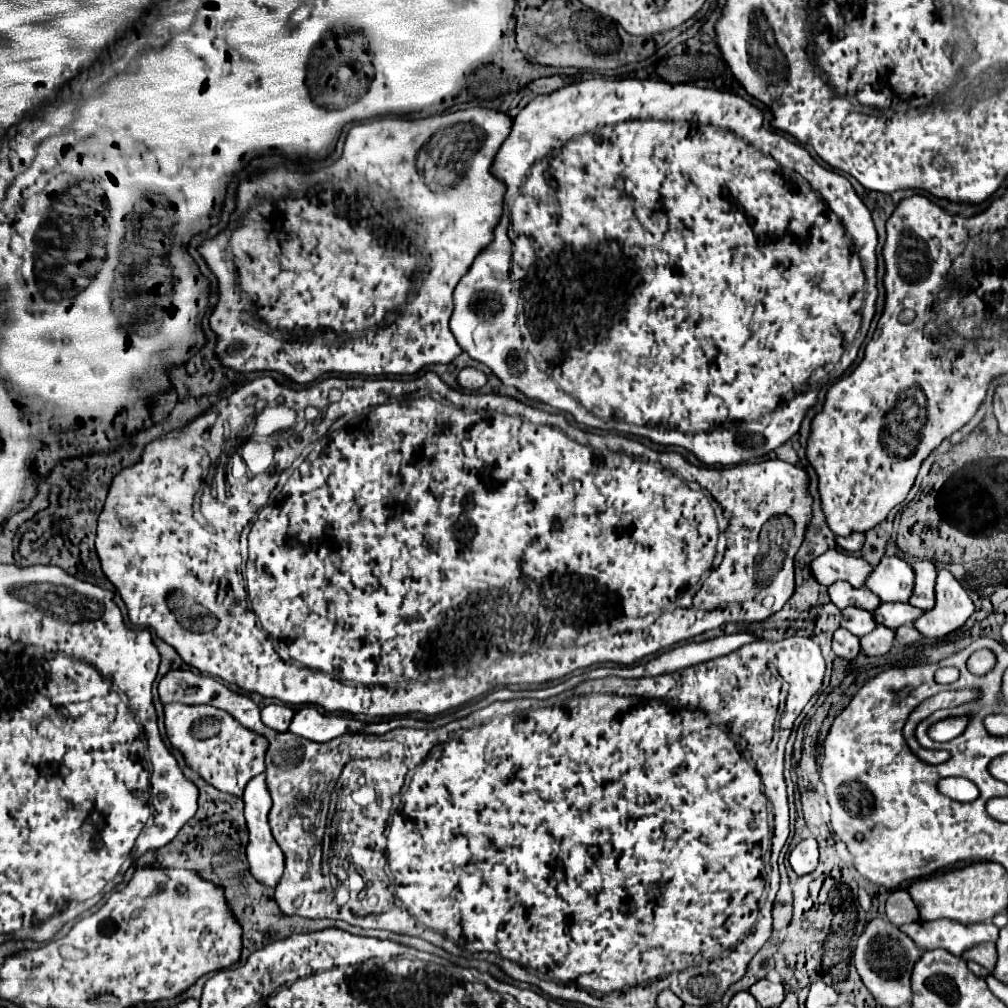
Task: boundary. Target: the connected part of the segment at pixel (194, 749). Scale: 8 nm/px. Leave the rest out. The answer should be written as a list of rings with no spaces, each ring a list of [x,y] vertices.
[[[165,705],[165,731],[169,743],[183,753],[185,763],[217,791],[241,797],[247,781],[265,771],[265,737],[245,729],[229,713],[211,705]]]

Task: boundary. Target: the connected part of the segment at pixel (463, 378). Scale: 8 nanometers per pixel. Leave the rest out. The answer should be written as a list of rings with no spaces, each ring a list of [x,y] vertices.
[[[465,367],[465,369],[461,369],[457,379],[459,379],[459,385],[465,387],[465,389],[469,389],[469,391],[477,391],[477,389],[481,389],[481,387],[487,383],[485,373],[479,371],[479,369],[475,369],[475,367]]]

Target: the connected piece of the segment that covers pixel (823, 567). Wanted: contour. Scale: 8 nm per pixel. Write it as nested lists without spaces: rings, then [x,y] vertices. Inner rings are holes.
[[[829,549],[811,563],[811,571],[813,571],[813,577],[827,587],[839,579],[851,583],[853,587],[861,587],[865,579],[871,575],[873,567],[863,557]]]

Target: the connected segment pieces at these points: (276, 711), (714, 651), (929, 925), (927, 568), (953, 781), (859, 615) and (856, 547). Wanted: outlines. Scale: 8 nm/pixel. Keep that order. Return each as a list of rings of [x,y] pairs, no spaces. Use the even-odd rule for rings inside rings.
[[[269,705],[261,711],[263,723],[275,731],[287,731],[293,715],[295,715],[295,709],[289,705]]]
[[[735,633],[735,635],[721,635],[713,637],[703,643],[687,643],[681,647],[675,647],[671,651],[665,651],[645,663],[645,675],[663,675],[663,673],[673,673],[691,665],[705,663],[709,659],[727,655],[735,649],[739,649],[745,643],[753,643],[759,637],[753,633]]]
[[[947,919],[927,921],[927,923],[915,921],[901,925],[899,929],[905,931],[905,935],[909,935],[923,951],[943,947],[957,957],[961,957],[965,951],[969,951],[969,947],[975,947],[977,943],[997,941],[999,933],[999,929],[989,921],[975,925],[961,925],[957,921],[947,921]]]
[[[917,561],[913,563],[913,571],[915,571],[915,589],[909,603],[927,611],[935,605],[937,567],[931,561]]]
[[[945,777],[939,781],[939,791],[955,801],[975,801],[979,797],[979,791],[975,783],[963,777]]]
[[[847,607],[847,609],[843,609],[841,627],[849,629],[853,635],[863,637],[863,635],[871,633],[877,627],[877,623],[873,619],[873,613],[859,609],[859,607]]]
[[[851,533],[851,535],[847,535],[847,537],[837,537],[835,541],[837,541],[837,545],[839,545],[841,549],[855,553],[855,551],[861,551],[861,547],[863,547],[863,543],[865,543],[865,535],[863,535],[863,533]]]

